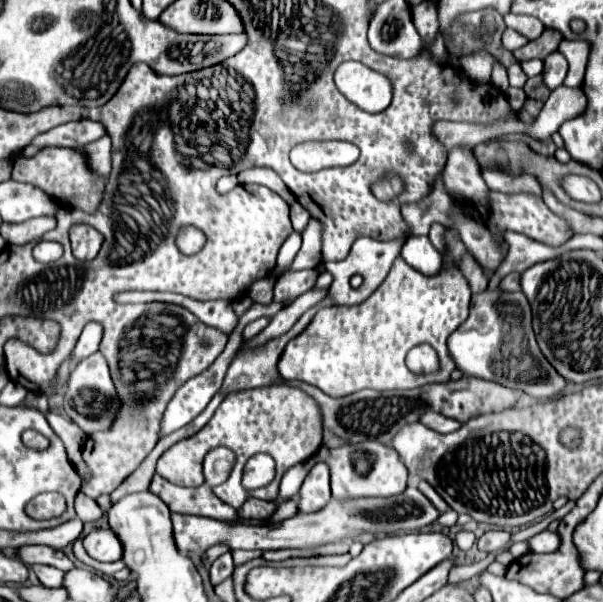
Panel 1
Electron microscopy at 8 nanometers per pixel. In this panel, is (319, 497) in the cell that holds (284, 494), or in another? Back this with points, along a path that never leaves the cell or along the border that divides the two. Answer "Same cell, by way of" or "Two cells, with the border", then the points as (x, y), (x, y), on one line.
Two cells, with the border (297, 498), (299, 491), (301, 490), (303, 481), (307, 478), (309, 471), (313, 469), (313, 465), (315, 465), (316, 462)

